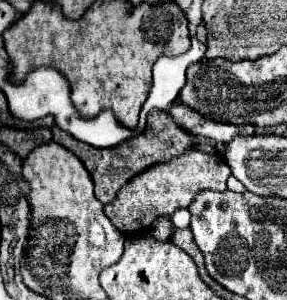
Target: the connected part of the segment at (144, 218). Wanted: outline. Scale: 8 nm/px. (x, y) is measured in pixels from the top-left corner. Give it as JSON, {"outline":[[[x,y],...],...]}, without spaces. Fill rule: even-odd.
{"outline":[[[188,150],[182,156],[172,158],[170,162],[160,162],[144,172],[136,174],[124,188],[118,190],[114,202],[104,206],[110,222],[124,234],[148,232],[152,222],[158,216],[172,216],[176,208],[188,208],[198,190],[226,190],[226,180],[230,176],[230,168],[226,162],[212,154],[204,154],[198,150]]]}

